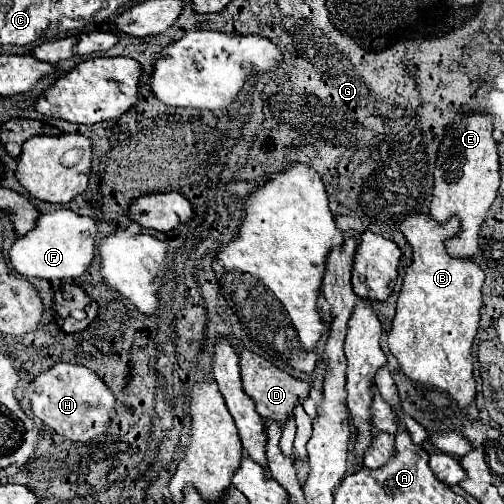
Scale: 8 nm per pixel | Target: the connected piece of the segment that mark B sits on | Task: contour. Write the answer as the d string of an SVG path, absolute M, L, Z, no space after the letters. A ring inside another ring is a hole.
M410 216L402 222L402 232L414 248L414 260L406 268L404 284L398 294L396 316L392 322L392 330L388 336L388 348L396 356L402 372L416 384L438 390L446 394L458 410L468 408L476 398L476 380L474 380L474 366L472 366L472 344L478 332L480 322L480 308L482 308L482 282L484 272L478 268L476 262L462 262L458 258L450 258L444 248L444 240L458 232L458 222L454 218L440 226L430 216Z

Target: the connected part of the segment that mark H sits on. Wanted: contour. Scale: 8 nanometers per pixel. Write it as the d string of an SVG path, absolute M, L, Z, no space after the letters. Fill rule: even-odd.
M56 364L38 374L36 380L26 386L26 398L30 400L32 412L54 432L74 440L86 438L86 442L106 434L116 404L116 394L108 384L82 364Z

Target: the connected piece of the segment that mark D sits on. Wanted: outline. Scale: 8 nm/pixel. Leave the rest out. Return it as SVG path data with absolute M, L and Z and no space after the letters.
M242 350L242 354L240 354L240 372L242 372L244 390L250 398L254 398L258 414L262 414L262 418L266 418L266 420L278 422L280 428L284 428L284 424L290 418L294 418L294 408L310 396L310 384L308 382L292 378L290 374L282 372L272 362L268 362L266 358L262 358L250 350Z

